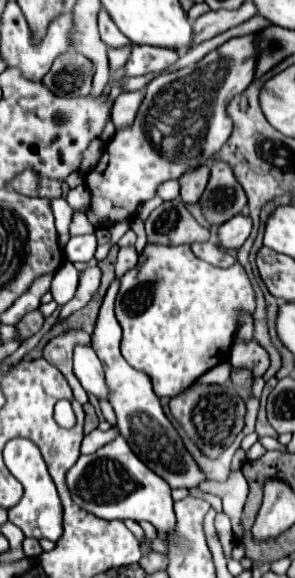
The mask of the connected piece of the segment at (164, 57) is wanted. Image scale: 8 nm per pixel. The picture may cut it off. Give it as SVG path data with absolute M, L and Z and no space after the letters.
M133 46L127 64L123 66L125 76L145 76L145 74L161 74L177 62L179 54L167 48L155 46Z

